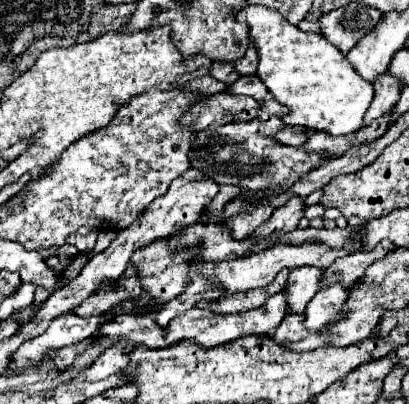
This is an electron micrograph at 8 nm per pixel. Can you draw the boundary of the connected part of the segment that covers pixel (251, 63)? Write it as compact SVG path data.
M247 48L243 60L235 62L235 70L237 70L239 74L243 74L243 76L245 76L245 74L255 74L255 68L259 66L257 62L259 62L259 58L255 56L255 48Z

